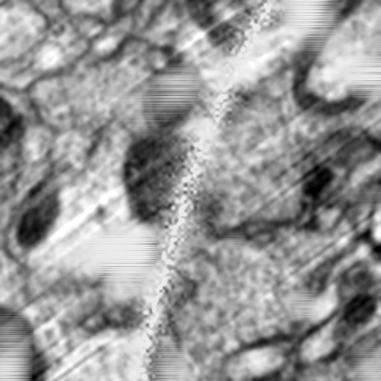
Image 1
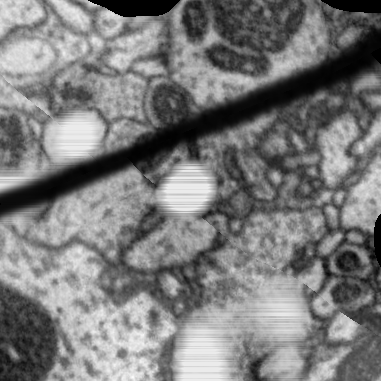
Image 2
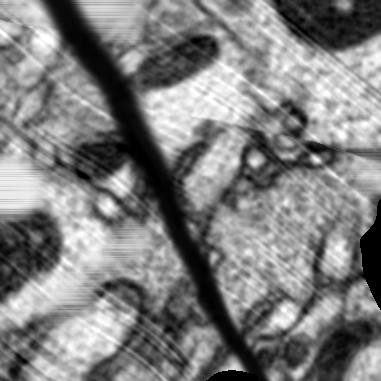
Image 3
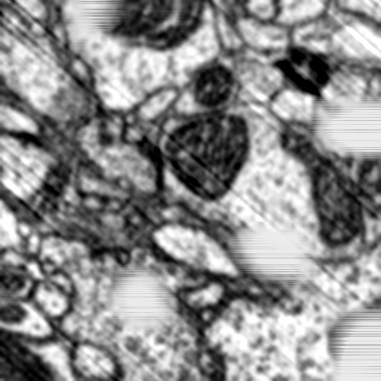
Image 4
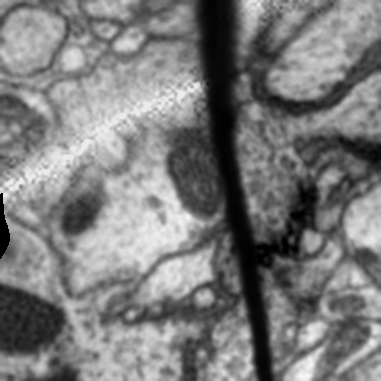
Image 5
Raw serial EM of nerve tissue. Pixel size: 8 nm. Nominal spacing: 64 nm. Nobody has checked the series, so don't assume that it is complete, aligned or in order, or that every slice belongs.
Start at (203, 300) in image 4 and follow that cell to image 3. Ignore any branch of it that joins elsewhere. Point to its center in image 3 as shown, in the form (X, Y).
(256, 159)

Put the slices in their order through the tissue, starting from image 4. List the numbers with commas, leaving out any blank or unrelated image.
4, 2, 3, 1, 5

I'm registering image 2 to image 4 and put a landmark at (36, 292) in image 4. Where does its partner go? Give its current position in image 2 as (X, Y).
(326, 268)

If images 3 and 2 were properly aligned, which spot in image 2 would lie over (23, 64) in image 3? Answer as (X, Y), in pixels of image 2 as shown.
(66, 38)

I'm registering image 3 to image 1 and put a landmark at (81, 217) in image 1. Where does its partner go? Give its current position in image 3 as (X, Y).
(186, 103)

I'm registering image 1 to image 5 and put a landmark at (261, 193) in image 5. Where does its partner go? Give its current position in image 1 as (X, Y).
(274, 171)

